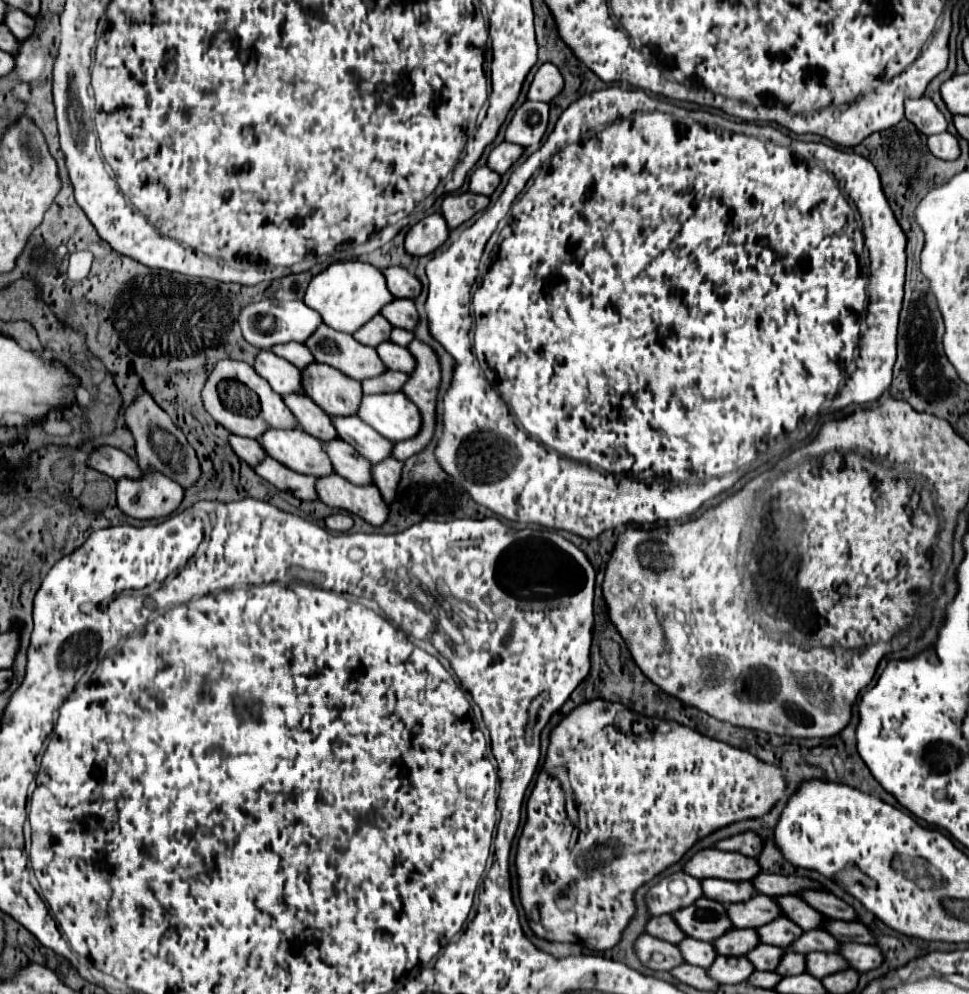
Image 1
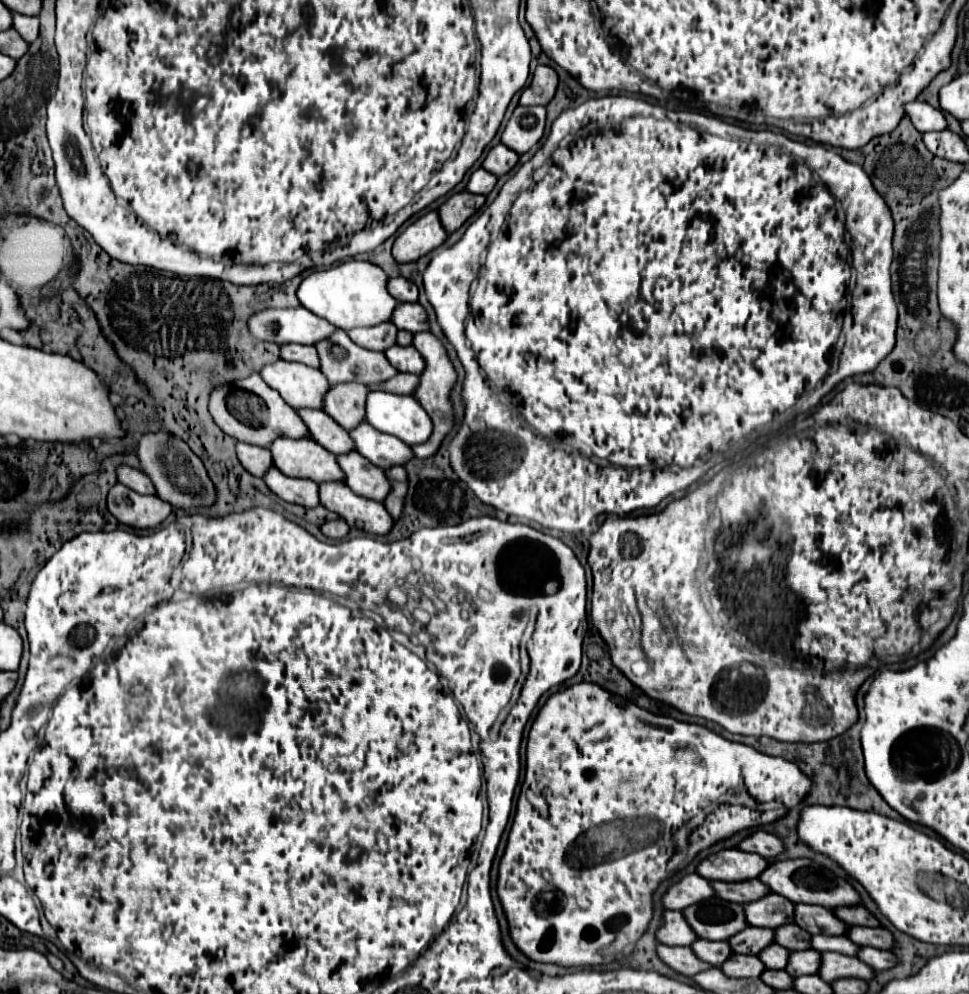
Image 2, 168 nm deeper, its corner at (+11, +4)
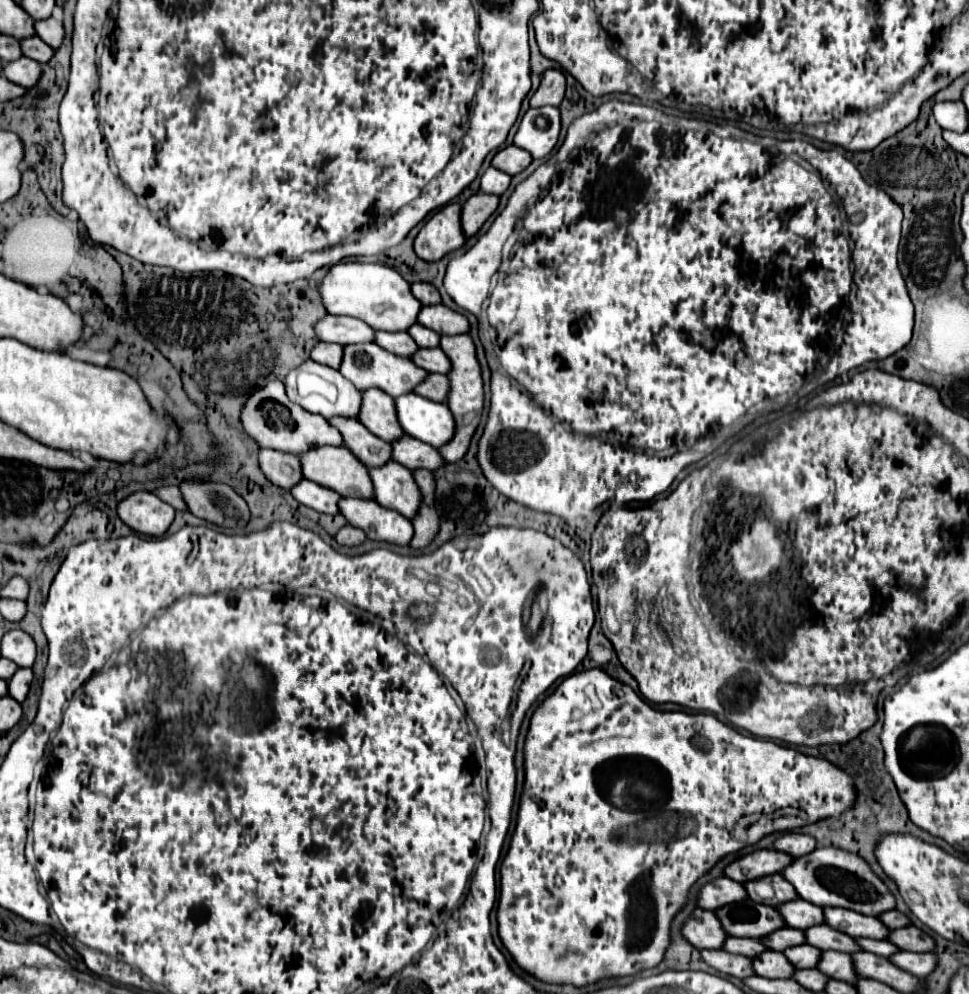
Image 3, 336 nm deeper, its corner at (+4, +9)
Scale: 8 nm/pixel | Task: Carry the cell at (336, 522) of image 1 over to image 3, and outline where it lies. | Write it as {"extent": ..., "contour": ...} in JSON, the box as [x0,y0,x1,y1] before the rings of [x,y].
{"extent":[335,525,365,545],"contour":[[[345,525],[337,531],[335,535],[335,541],[339,545],[357,545],[357,543],[363,543],[365,541],[365,533],[359,529],[359,527],[353,527],[353,525]]]}

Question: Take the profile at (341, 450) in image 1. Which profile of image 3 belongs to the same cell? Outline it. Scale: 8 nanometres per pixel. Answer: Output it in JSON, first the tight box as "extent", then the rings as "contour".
{"extent":[369,461,421,519],"contour":[[[387,461],[381,467],[371,467],[369,477],[377,503],[397,509],[407,519],[413,517],[413,509],[417,509],[417,501],[421,499],[417,483],[413,481],[413,471],[397,461]]]}

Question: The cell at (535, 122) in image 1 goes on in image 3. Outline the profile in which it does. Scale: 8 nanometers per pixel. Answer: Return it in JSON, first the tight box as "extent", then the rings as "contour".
{"extent":[513,107,561,159],"contour":[[[539,107],[529,109],[515,133],[513,143],[521,149],[527,149],[535,159],[541,159],[551,153],[559,139],[561,119],[557,107]]]}

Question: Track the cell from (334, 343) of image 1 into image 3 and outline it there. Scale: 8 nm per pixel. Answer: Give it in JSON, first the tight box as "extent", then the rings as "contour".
{"extent":[339,343,425,397],"contour":[[[375,343],[345,345],[343,347],[343,361],[341,361],[339,373],[343,377],[347,377],[357,389],[377,387],[377,389],[389,393],[391,397],[397,397],[401,393],[413,391],[413,385],[417,385],[417,381],[421,381],[421,377],[425,377],[425,371],[421,367],[413,365],[411,359],[399,357],[395,353],[389,353],[389,351],[385,351],[383,347],[379,347]]]}

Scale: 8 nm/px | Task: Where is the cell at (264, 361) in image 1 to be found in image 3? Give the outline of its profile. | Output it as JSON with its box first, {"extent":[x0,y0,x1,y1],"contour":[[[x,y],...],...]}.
{"extent":[285,361,361,419],"contour":[[[305,361],[297,365],[295,369],[291,369],[285,377],[285,389],[293,403],[301,405],[303,409],[309,409],[309,413],[323,415],[325,419],[335,417],[335,415],[357,417],[357,409],[361,405],[361,393],[351,385],[351,381],[341,377],[337,369],[331,369],[315,361]]]}

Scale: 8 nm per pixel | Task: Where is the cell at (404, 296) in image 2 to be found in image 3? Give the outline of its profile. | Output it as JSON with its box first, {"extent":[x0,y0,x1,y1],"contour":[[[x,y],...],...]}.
{"extent":[411,281,441,305],"contour":[[[425,281],[411,283],[411,293],[413,293],[423,305],[435,305],[435,303],[441,303],[439,291],[437,291],[431,283],[425,283]]]}

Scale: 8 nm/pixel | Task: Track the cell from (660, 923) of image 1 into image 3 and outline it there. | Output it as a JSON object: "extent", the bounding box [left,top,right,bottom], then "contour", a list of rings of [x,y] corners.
{"extent":[681,909,727,949],"contour":[[[705,909],[693,911],[693,915],[681,925],[681,935],[697,949],[719,949],[727,937],[717,917],[713,917],[713,911]]]}

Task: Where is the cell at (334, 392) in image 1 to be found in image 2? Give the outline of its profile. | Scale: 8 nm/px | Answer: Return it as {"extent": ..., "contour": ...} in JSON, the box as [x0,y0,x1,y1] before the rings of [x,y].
{"extent":[324,382,368,430],"contour":[[[358,382],[336,384],[324,398],[324,412],[330,414],[342,428],[352,430],[354,426],[364,422],[368,392],[368,386]]]}

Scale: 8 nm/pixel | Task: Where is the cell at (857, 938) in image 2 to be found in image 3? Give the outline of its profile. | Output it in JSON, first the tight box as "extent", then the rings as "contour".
{"extent":[889,925,933,951],"contour":[[[913,925],[889,931],[889,941],[903,951],[933,951],[933,939]]]}

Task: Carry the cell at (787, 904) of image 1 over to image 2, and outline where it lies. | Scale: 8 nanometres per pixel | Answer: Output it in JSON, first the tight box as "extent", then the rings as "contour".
{"extent":[796,904,848,936],"contour":[[[796,904],[796,924],[810,934],[826,934],[826,936],[840,936],[846,934],[848,924],[840,918],[834,918],[828,908],[810,906],[810,904]]]}

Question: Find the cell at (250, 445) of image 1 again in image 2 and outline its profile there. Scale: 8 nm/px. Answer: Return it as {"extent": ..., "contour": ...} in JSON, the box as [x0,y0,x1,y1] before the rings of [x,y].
{"extent":[236,444,274,478],"contour":[[[236,444],[236,452],[238,452],[238,460],[240,464],[254,474],[256,478],[262,478],[266,474],[266,470],[270,470],[270,466],[274,466],[272,454],[268,448],[260,448],[260,446],[252,446],[252,444]]]}

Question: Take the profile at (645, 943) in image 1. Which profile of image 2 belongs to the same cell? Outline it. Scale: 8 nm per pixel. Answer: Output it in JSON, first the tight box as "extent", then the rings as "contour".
{"extent":[658,944,708,976],"contour":[[[658,944],[658,956],[676,972],[684,974],[684,976],[696,976],[702,970],[708,970],[708,962],[702,962],[692,948],[686,946],[664,946]]]}

